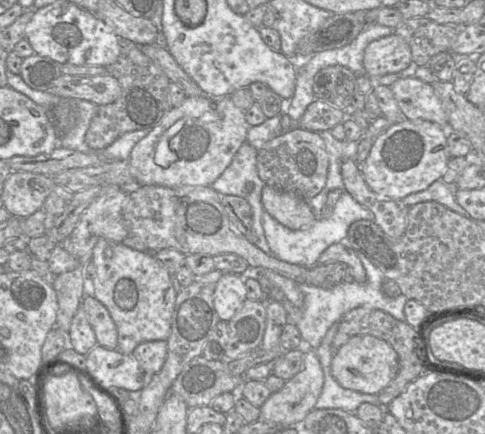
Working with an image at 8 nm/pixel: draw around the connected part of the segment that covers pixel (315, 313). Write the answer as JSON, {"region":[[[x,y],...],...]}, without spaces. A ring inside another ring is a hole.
{"region":[[[354,249],[356,257],[362,263],[367,279],[364,283],[340,282],[328,287],[313,286],[306,283],[298,283],[298,288],[304,295],[304,305],[302,308],[295,307],[278,289],[266,286],[265,290],[271,299],[280,302],[289,318],[289,322],[294,323],[306,348],[317,349],[329,328],[339,323],[341,318],[350,310],[357,307],[372,307],[387,312],[399,321],[405,321],[404,306],[408,300],[403,294],[396,297],[386,297],[381,291],[381,285],[385,279],[382,272],[374,266],[362,253]]]}

